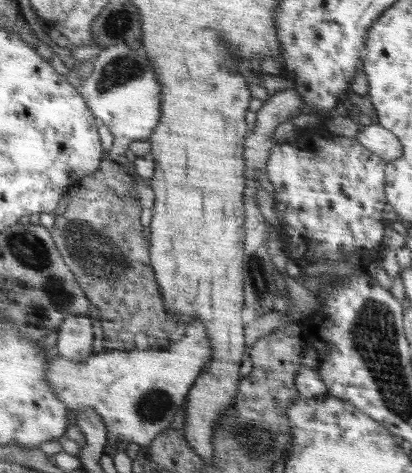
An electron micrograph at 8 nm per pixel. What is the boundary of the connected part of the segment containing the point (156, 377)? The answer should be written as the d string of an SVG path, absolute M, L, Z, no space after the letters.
M195 317L187 327L185 337L163 350L101 350L96 349L86 360L69 361L55 355L51 359L51 385L58 398L65 400L70 411L92 407L103 417L107 427L104 454L113 457L115 451L129 443L148 446L162 434L182 409L195 380L202 375L213 358L213 346L205 323Z

